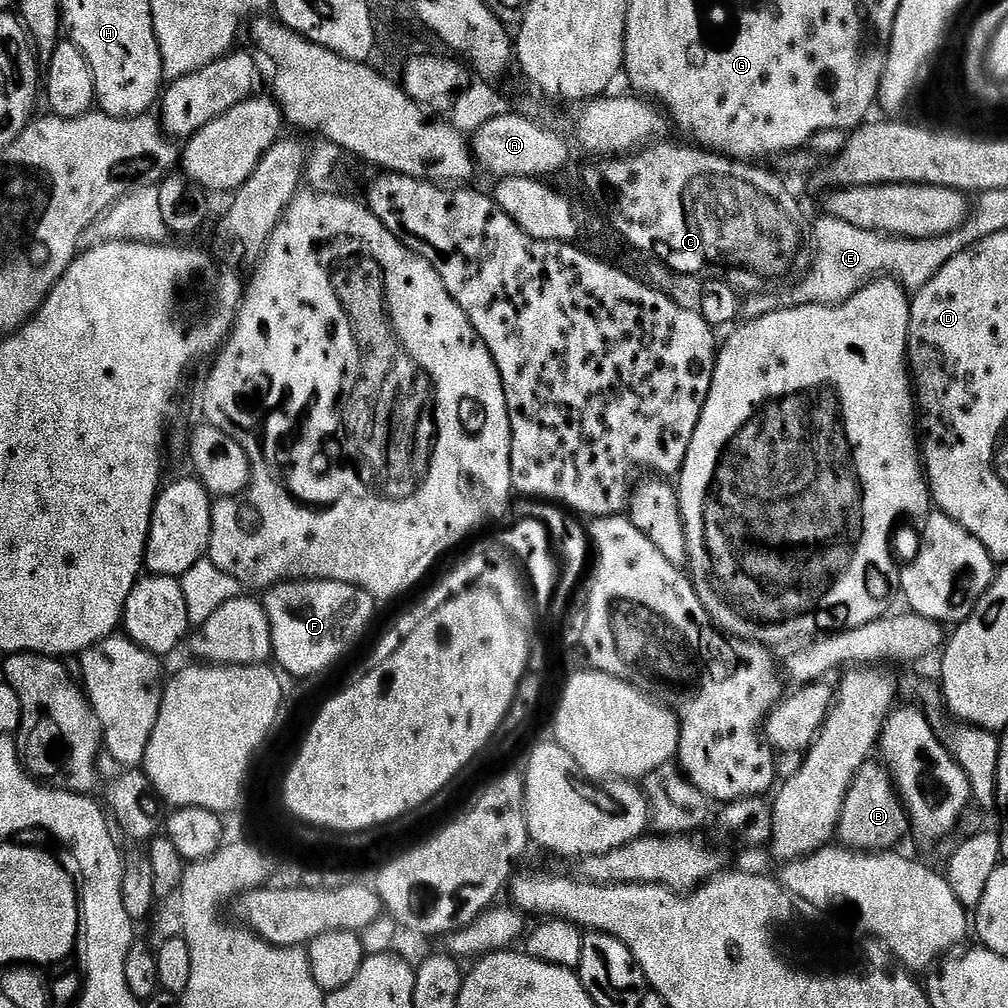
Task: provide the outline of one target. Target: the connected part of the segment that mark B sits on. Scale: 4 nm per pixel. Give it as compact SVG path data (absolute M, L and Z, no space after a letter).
M880 762L864 764L854 774L850 790L842 806L842 818L836 827L836 836L843 847L857 854L887 852L909 833L910 821L900 794L892 782L892 775Z

